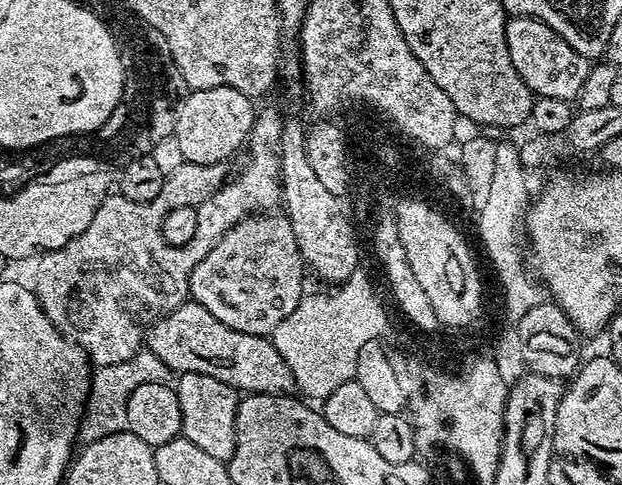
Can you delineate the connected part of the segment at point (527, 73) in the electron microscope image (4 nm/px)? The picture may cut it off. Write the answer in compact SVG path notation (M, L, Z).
M510 16L506 19L506 39L508 40L508 56L512 56L512 64L516 64L516 72L520 72L520 80L528 84L528 88L538 98L555 98L570 102L577 99L584 88L584 80L588 80L591 59L580 56L572 44L568 44L561 36L556 36L548 24L535 18L519 18Z

